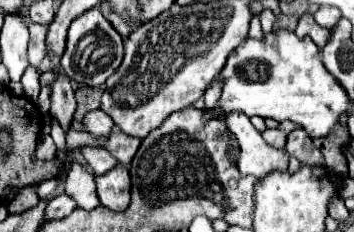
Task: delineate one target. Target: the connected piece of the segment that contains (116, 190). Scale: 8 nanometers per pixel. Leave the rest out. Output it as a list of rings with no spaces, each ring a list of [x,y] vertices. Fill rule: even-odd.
[[[114,167],[114,171],[108,171],[102,177],[96,177],[98,185],[98,197],[100,203],[108,209],[124,211],[130,203],[130,175],[126,167]]]

